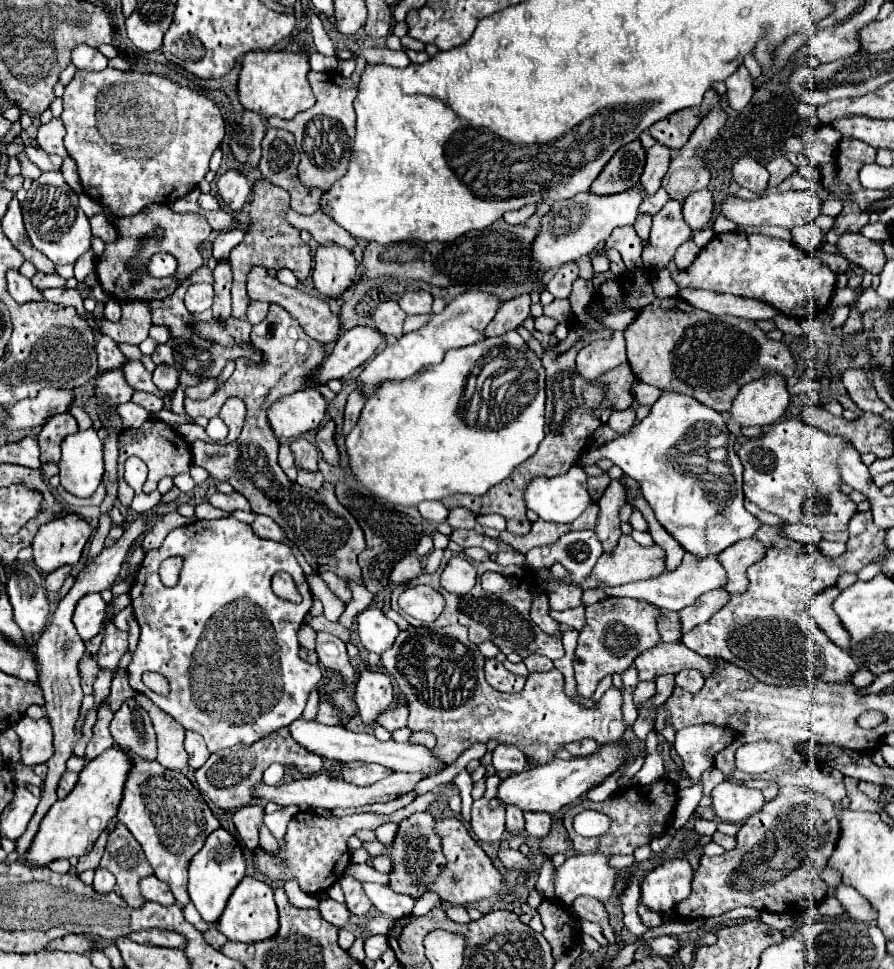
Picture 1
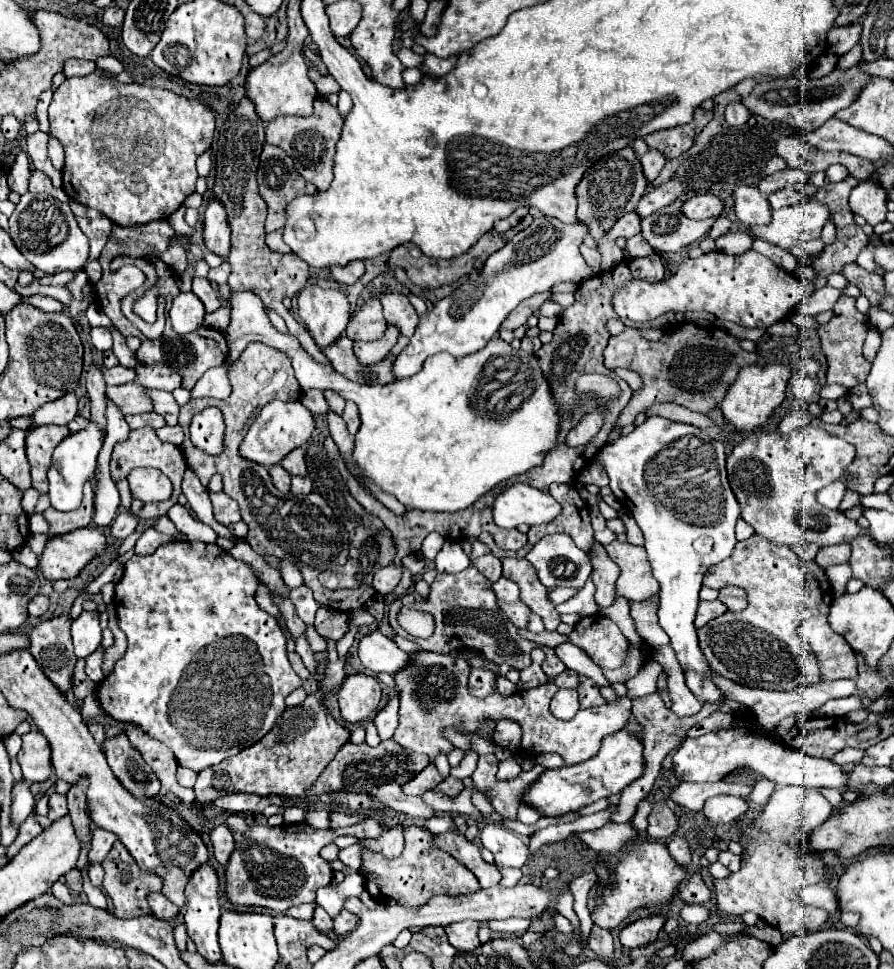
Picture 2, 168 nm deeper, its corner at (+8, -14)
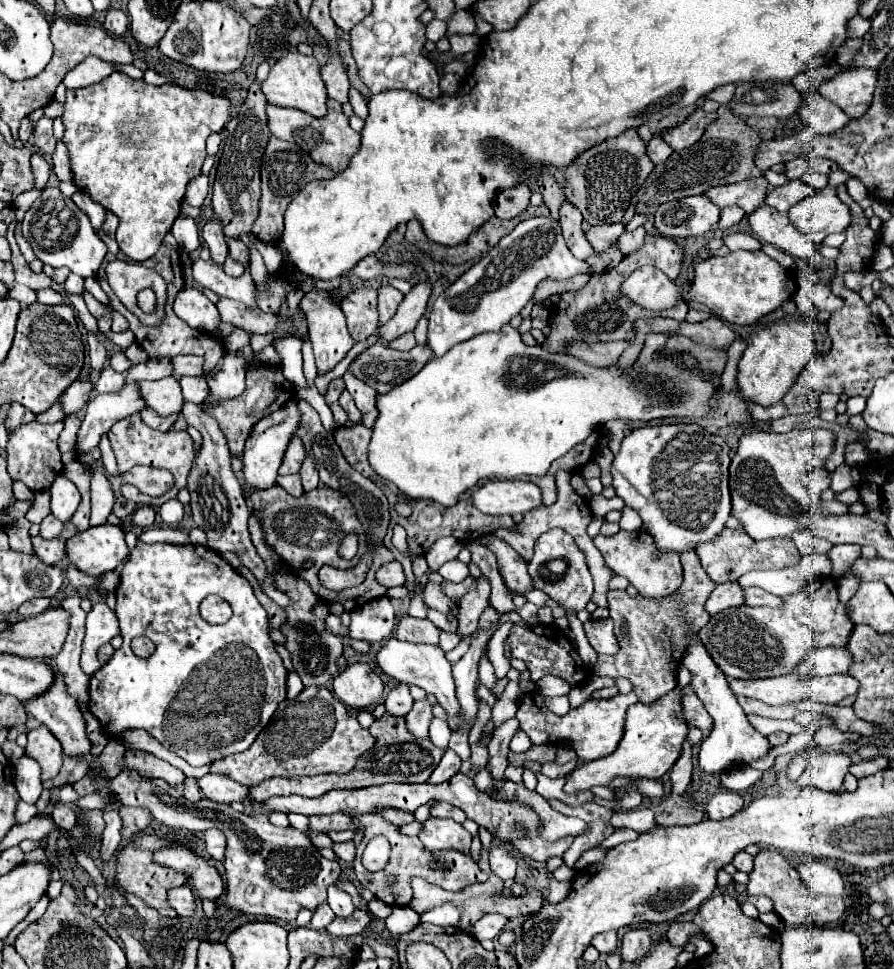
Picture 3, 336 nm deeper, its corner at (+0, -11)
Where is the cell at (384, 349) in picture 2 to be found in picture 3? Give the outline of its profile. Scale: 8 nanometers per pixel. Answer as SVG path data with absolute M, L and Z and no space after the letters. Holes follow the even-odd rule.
M423 282L411 288L411 292L405 296L405 300L401 302L397 314L379 328L379 338L381 342L389 344L395 338L411 332L415 328L415 324L419 322L419 318L425 314L425 306L431 294L431 284Z

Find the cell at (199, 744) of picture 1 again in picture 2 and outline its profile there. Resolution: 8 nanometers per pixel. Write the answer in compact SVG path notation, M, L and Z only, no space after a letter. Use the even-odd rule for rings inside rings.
M183 767L177 769L177 781L179 781L179 785L193 787L195 785L195 779L197 779L197 773L195 771L189 771L189 769L183 769Z

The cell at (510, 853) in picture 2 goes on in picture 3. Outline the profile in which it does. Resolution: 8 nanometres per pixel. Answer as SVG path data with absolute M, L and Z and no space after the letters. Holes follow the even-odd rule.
M499 844L499 846L491 848L489 862L491 862L493 872L495 872L501 880L509 880L509 878L515 876L515 870L517 870L517 858L513 856L513 852L509 850L507 844Z

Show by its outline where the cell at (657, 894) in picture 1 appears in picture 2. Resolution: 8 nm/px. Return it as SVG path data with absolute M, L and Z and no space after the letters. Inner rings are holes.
M653 915L653 917L639 919L639 921L631 923L619 935L621 945L627 949L637 949L637 947L653 943L657 939L663 923L665 923L665 917L661 917L661 915Z

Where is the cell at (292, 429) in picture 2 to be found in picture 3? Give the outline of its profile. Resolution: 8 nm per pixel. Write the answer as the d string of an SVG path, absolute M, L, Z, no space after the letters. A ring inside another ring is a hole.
M291 400L289 404L285 404L277 412L271 412L253 426L245 442L245 454L243 454L245 488L269 488L275 484L277 470L285 456L285 448L289 446L291 436L297 432L297 424L301 424L301 410L297 408L297 402Z

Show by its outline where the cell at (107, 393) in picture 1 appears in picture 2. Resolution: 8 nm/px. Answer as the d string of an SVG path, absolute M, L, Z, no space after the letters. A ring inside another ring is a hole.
M137 381L131 385L107 387L107 395L123 411L123 415L153 411L153 401L145 393L145 387L141 387L141 383L137 383Z

